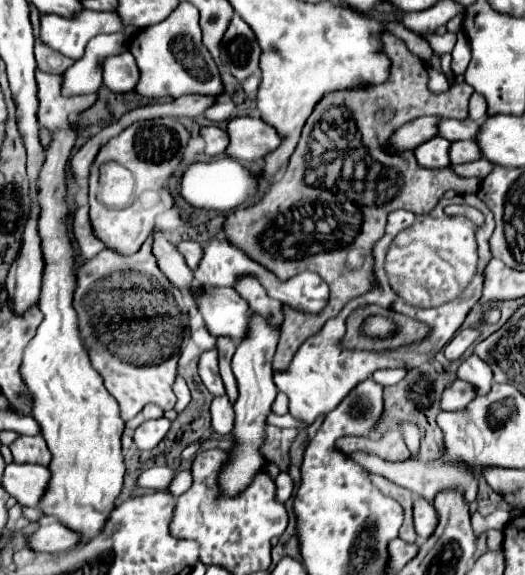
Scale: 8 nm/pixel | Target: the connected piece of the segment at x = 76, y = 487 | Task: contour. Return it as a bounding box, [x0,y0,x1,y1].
[20,71,125,547]

